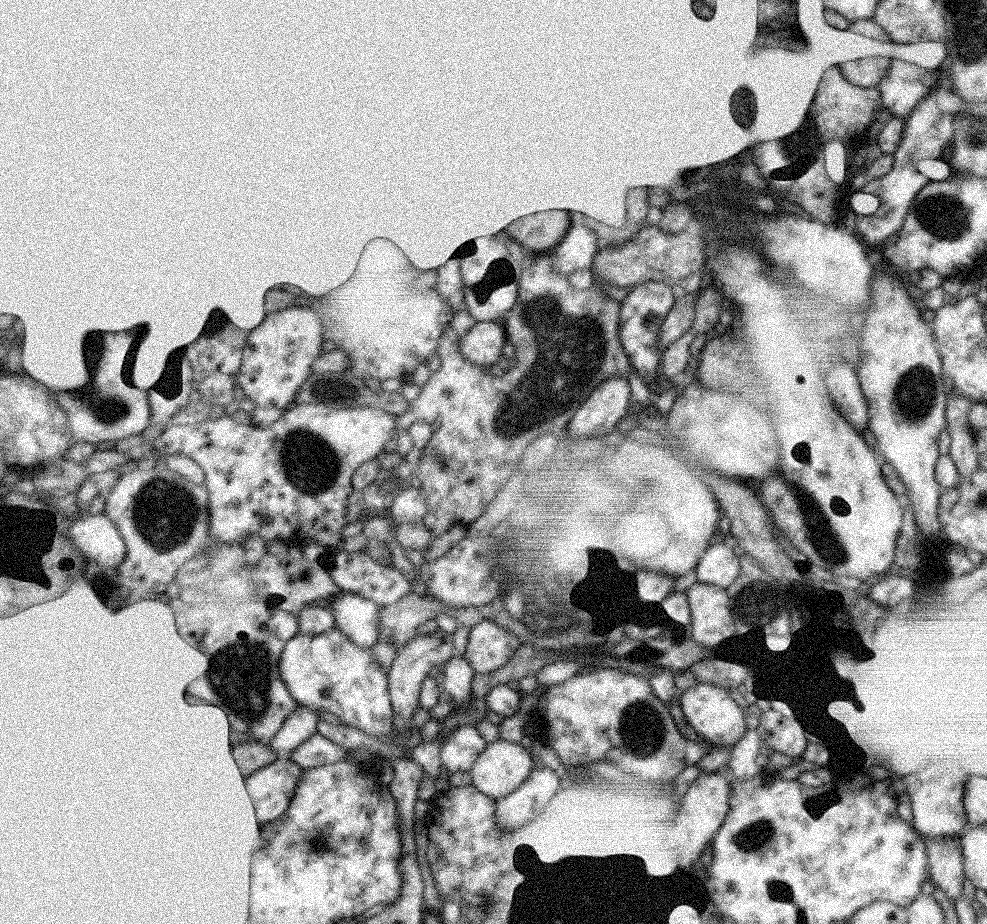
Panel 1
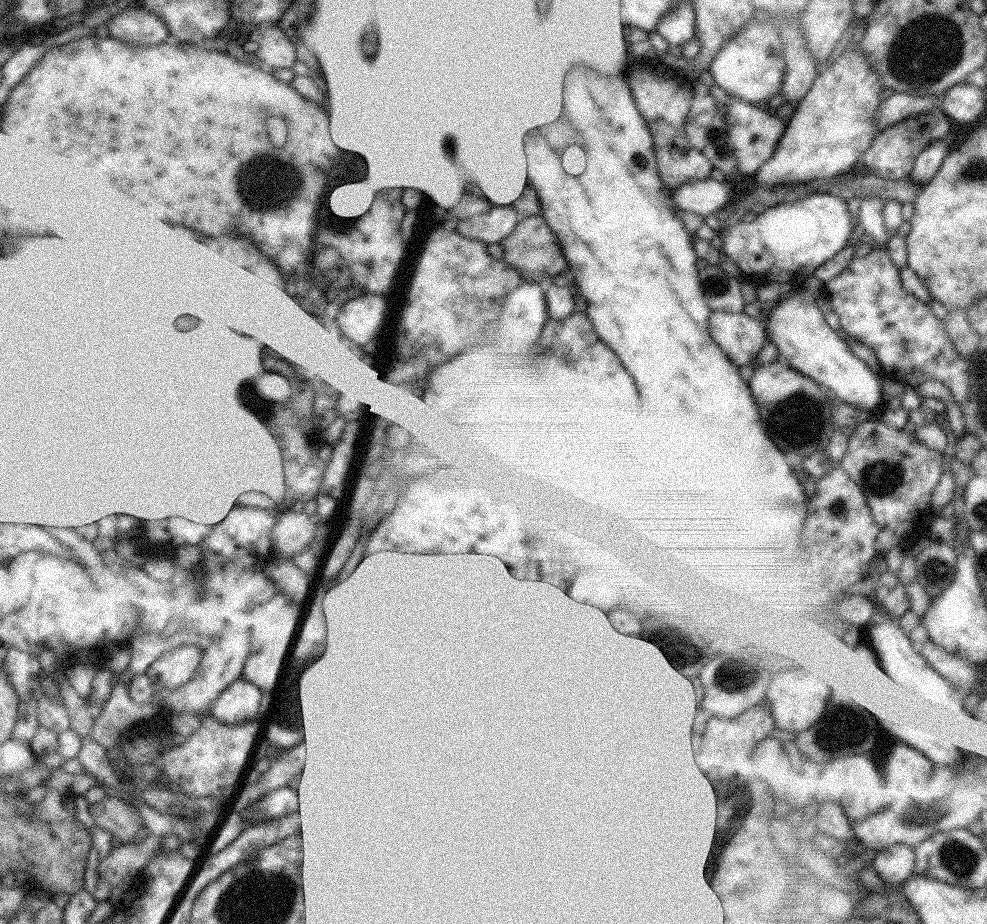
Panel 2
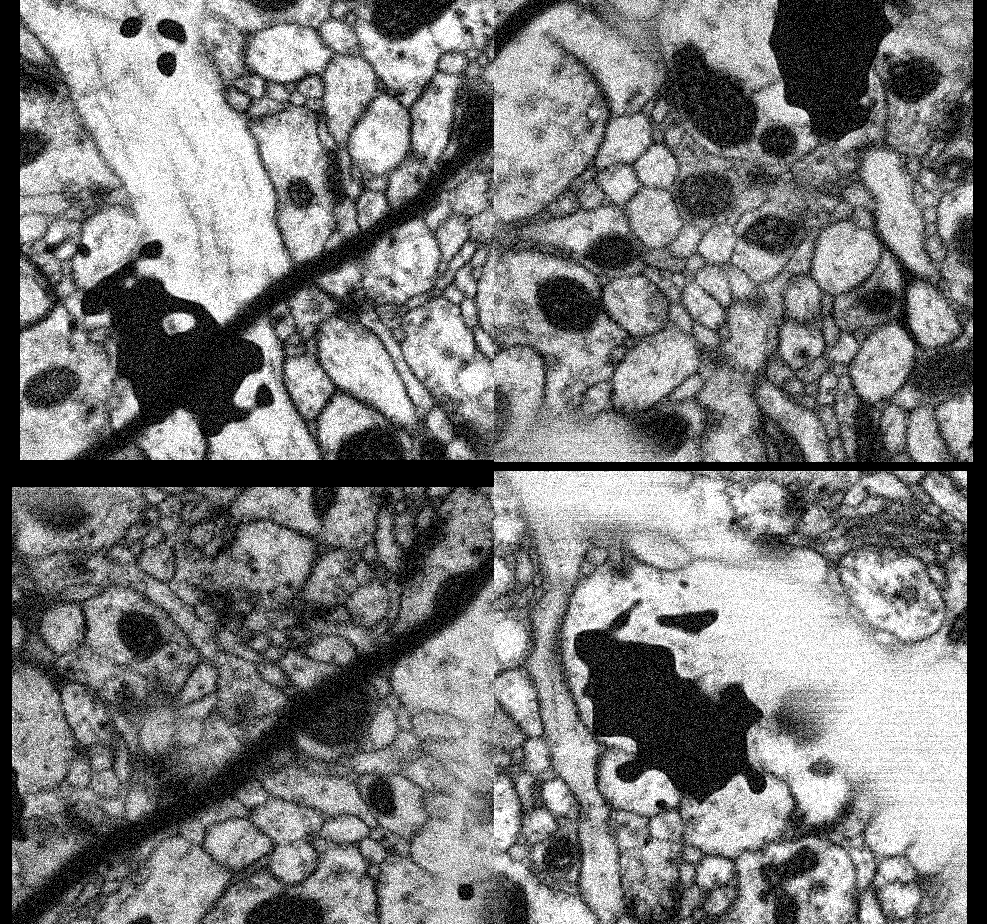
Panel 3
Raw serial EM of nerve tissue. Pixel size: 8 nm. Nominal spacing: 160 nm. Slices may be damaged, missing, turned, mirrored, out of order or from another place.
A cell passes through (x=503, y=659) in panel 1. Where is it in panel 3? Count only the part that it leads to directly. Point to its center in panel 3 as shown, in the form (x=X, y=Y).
(x=433, y=726)

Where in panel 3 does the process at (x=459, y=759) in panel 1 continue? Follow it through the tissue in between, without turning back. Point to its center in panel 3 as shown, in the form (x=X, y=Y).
(x=398, y=803)

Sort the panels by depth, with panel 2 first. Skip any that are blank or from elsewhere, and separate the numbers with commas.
2, 3, 1

